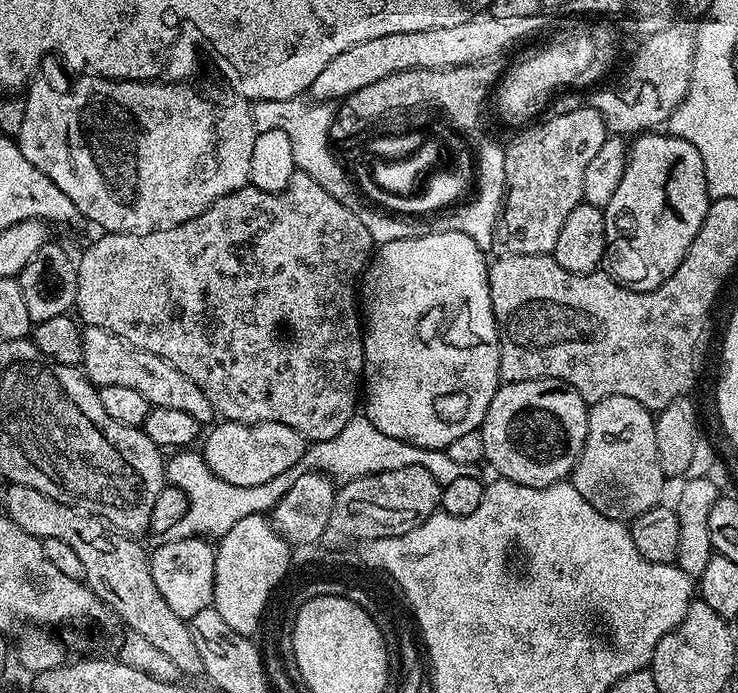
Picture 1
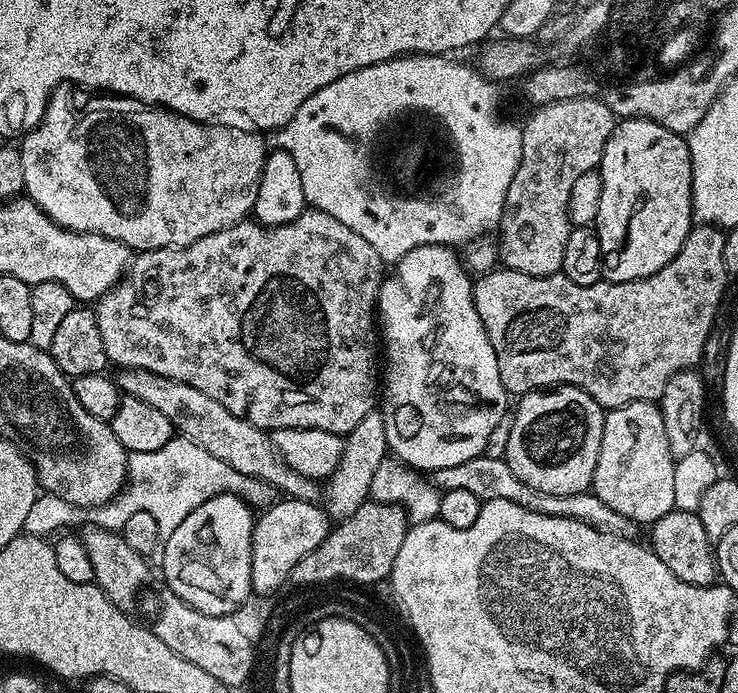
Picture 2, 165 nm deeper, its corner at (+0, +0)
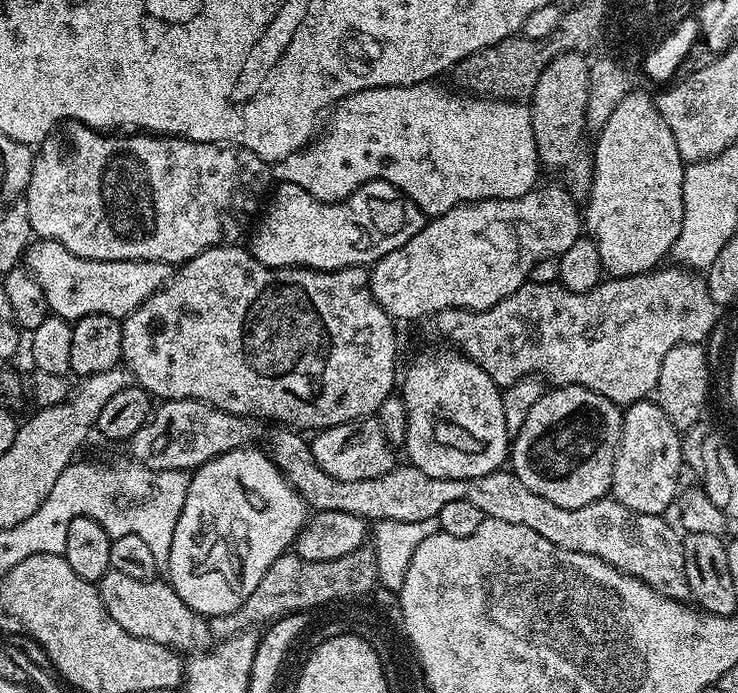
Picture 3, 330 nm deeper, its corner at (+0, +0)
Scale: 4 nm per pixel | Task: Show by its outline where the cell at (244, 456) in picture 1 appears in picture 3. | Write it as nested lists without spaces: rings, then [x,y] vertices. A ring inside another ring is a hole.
[[[379,419],[351,420],[333,428],[321,428],[313,436],[316,437],[311,437],[310,447],[314,454],[314,462],[318,462],[318,466],[322,466],[322,470],[326,470],[326,474],[331,474],[334,478],[342,478],[342,482],[358,482],[362,478],[378,478],[394,467],[394,460],[392,460],[394,448],[388,443],[384,426]]]

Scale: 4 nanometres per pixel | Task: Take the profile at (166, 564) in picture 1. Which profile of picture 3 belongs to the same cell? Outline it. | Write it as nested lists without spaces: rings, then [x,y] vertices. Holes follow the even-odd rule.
[[[256,446],[230,450],[191,473],[186,502],[182,514],[178,514],[178,526],[174,526],[174,538],[170,542],[167,583],[199,616],[211,618],[230,614],[254,594],[258,582],[262,582],[262,574],[274,566],[276,559],[295,545],[296,535],[309,519],[308,504],[293,490],[267,451],[260,449],[259,452]]]

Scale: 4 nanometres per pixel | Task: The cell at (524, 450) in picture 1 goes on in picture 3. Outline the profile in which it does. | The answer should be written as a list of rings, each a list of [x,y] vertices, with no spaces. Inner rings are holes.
[[[573,384],[549,387],[544,396],[534,402],[530,414],[526,414],[526,422],[522,422],[522,430],[518,430],[511,441],[511,471],[515,472],[522,486],[534,490],[534,494],[542,494],[542,498],[550,498],[554,506],[566,506],[566,510],[590,506],[590,502],[598,502],[611,493],[614,458],[623,425],[621,405],[610,402],[610,398]]]

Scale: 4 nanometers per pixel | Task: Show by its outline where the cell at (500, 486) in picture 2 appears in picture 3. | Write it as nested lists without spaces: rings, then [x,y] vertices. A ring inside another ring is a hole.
[[[279,427],[268,440],[266,451],[272,460],[280,467],[280,472],[286,480],[292,484],[293,490],[306,501],[309,509],[325,512],[326,510],[342,510],[342,514],[354,514],[365,522],[379,522],[393,520],[394,522],[426,522],[435,520],[440,515],[442,506],[449,502],[471,502],[482,510],[482,514],[489,520],[501,520],[502,522],[514,522],[514,526],[530,526],[546,542],[554,542],[562,550],[574,550],[582,554],[590,554],[594,558],[602,558],[610,566],[614,566],[625,576],[633,576],[642,582],[649,584],[658,594],[668,596],[672,600],[681,602],[691,597],[692,591],[686,582],[686,558],[684,557],[684,542],[681,533],[675,527],[667,524],[664,516],[651,516],[650,514],[638,514],[626,506],[622,506],[617,500],[605,498],[598,502],[590,502],[590,506],[578,506],[578,510],[566,510],[566,506],[554,506],[550,498],[542,498],[542,494],[534,494],[517,478],[511,470],[491,472],[482,478],[470,478],[469,480],[443,480],[442,478],[430,478],[430,474],[422,474],[422,470],[411,466],[394,466],[386,474],[378,478],[362,478],[358,482],[342,482],[342,478],[334,478],[326,474],[318,462],[314,462],[309,441],[303,440],[301,433],[289,430],[287,427]]]

